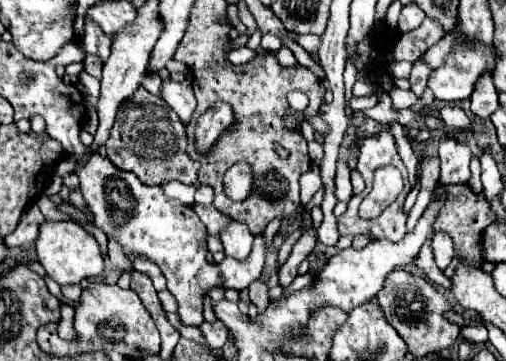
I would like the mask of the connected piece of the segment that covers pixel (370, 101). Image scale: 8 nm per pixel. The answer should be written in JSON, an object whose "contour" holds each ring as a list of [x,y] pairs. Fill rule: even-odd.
{"contour":[[[378,94],[370,96],[352,97],[350,107],[352,110],[365,110],[374,107],[379,102]]]}

